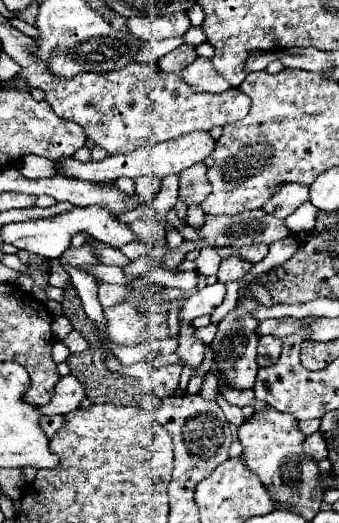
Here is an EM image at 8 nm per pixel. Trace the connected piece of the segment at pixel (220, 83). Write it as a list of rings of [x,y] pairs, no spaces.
[[[198,56],[188,68],[180,72],[182,80],[190,84],[194,90],[204,90],[204,92],[226,92],[230,84],[214,70],[210,58]]]

